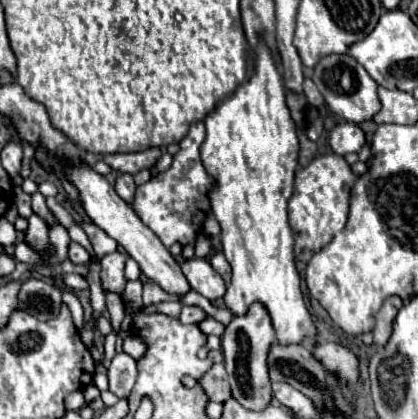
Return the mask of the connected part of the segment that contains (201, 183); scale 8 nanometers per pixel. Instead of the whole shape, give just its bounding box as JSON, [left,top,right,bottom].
[132,122,216,248]

